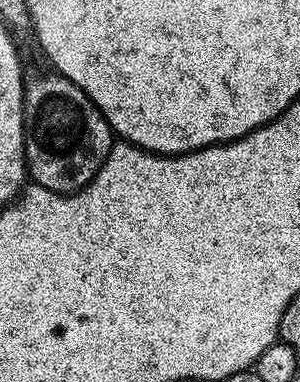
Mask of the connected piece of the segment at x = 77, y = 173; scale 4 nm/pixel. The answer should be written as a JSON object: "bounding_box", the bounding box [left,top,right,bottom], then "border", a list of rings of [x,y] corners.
{"bounding_box":[23,73,113,193],"border":[[[58,73],[50,74],[51,75],[28,74],[23,84],[23,144],[25,145],[25,157],[27,158],[27,173],[30,182],[34,184],[35,187],[44,187],[50,191],[70,193],[81,190],[85,185],[89,185],[89,181],[93,181],[97,169],[101,169],[105,157],[109,157],[111,144],[113,142],[113,132],[111,126],[107,123],[107,118],[99,111],[99,104],[89,101],[87,94],[81,89],[77,89],[77,85],[73,79],[66,79],[64,75]]]}

